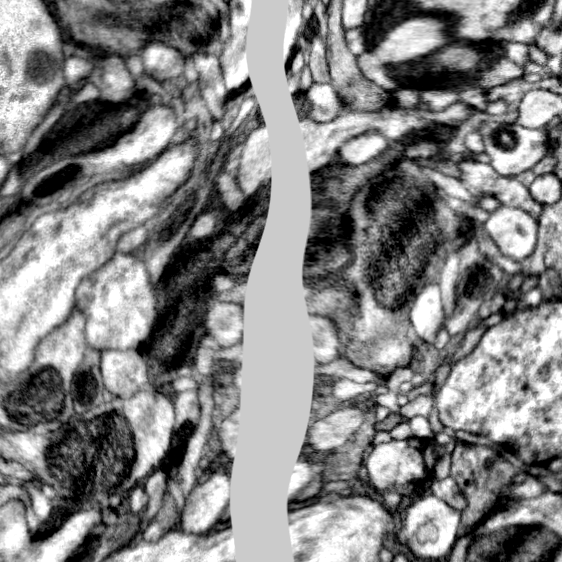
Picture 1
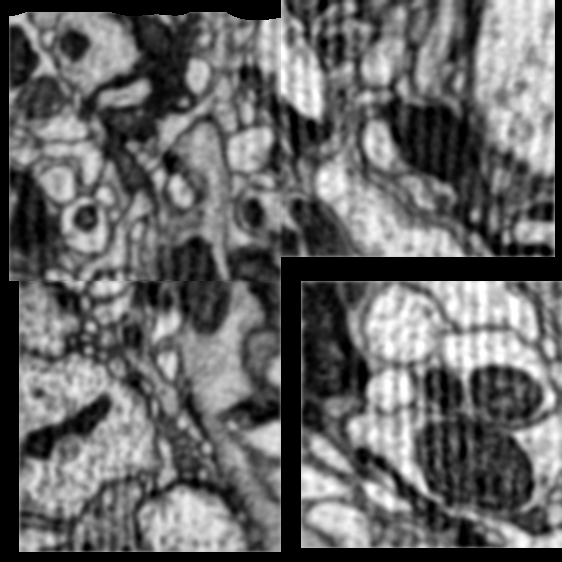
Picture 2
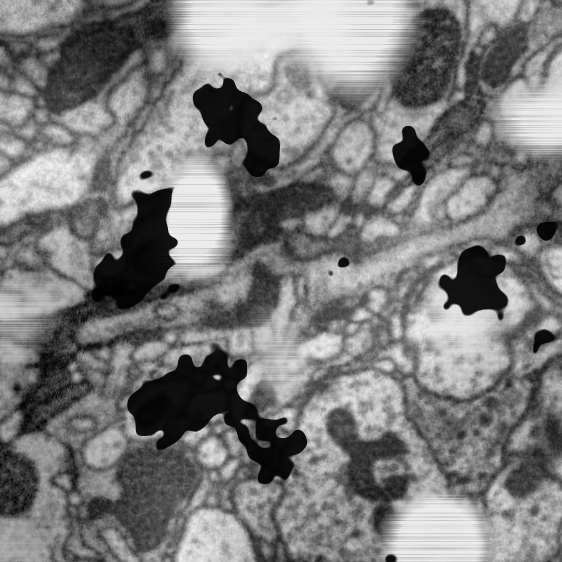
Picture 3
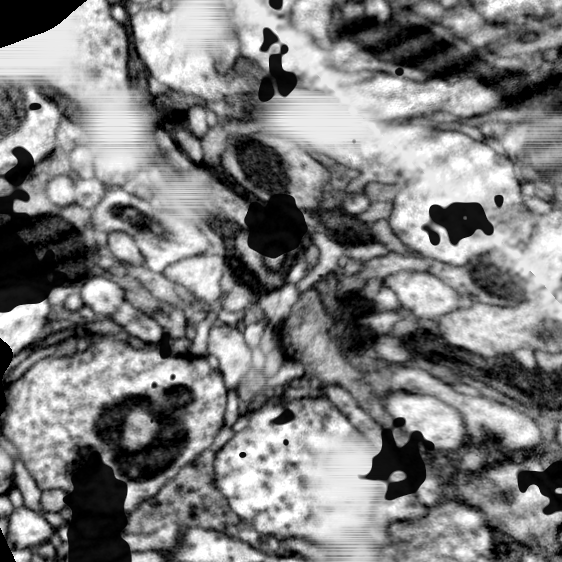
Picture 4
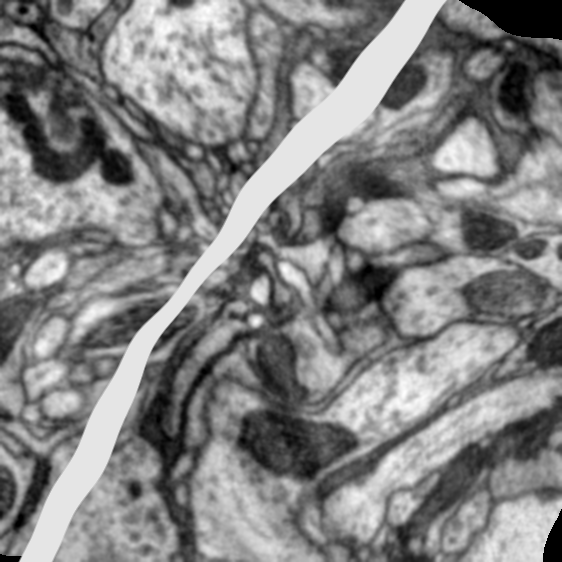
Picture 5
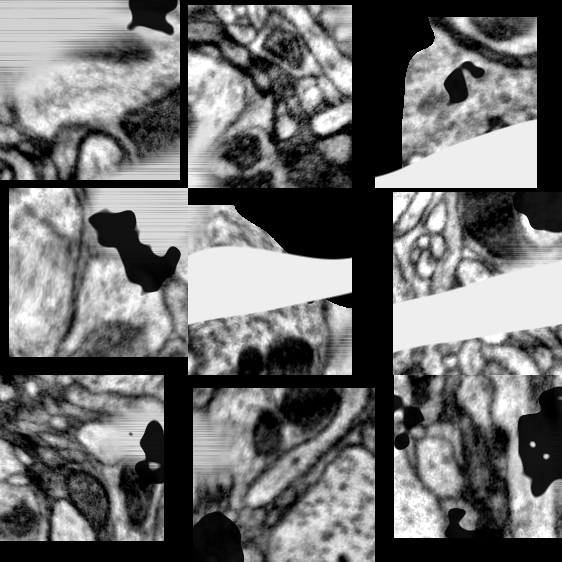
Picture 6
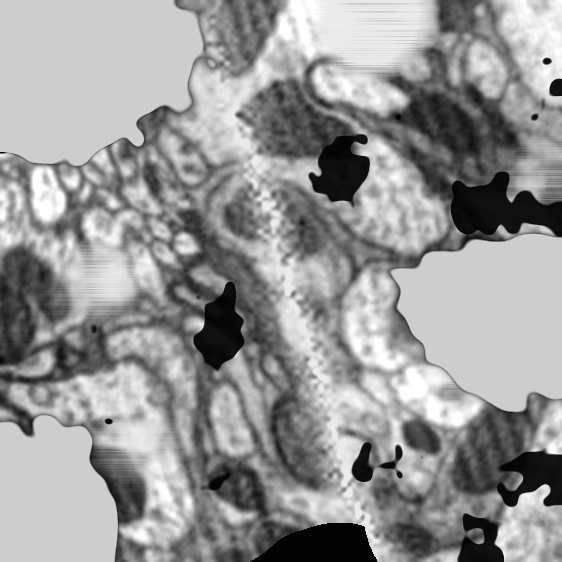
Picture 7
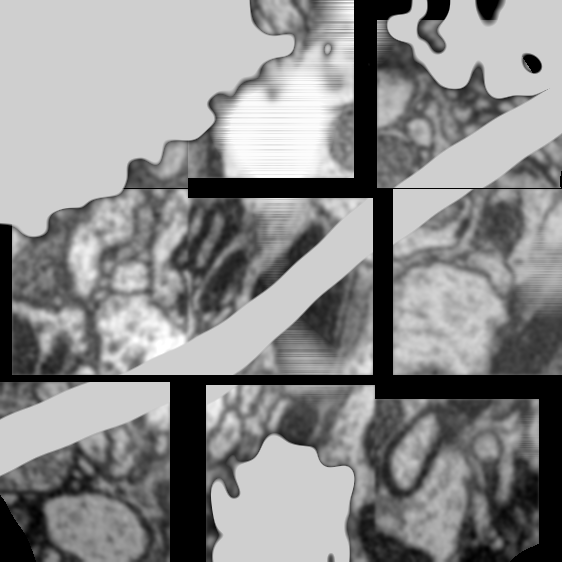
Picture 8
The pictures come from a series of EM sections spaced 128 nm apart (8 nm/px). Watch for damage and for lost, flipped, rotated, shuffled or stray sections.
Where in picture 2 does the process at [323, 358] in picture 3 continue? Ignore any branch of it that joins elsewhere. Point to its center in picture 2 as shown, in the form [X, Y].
[168, 363]

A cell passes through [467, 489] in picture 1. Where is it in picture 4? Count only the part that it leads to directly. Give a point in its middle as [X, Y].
[195, 502]

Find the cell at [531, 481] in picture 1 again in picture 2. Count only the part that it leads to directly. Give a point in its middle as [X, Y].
[28, 541]

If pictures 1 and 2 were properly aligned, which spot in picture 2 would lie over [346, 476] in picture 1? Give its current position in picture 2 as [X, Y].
[269, 545]

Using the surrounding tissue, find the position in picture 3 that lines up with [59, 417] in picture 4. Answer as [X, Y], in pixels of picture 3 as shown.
[330, 518]

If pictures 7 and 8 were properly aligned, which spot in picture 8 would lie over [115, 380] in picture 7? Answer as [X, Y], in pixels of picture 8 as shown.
[86, 214]

